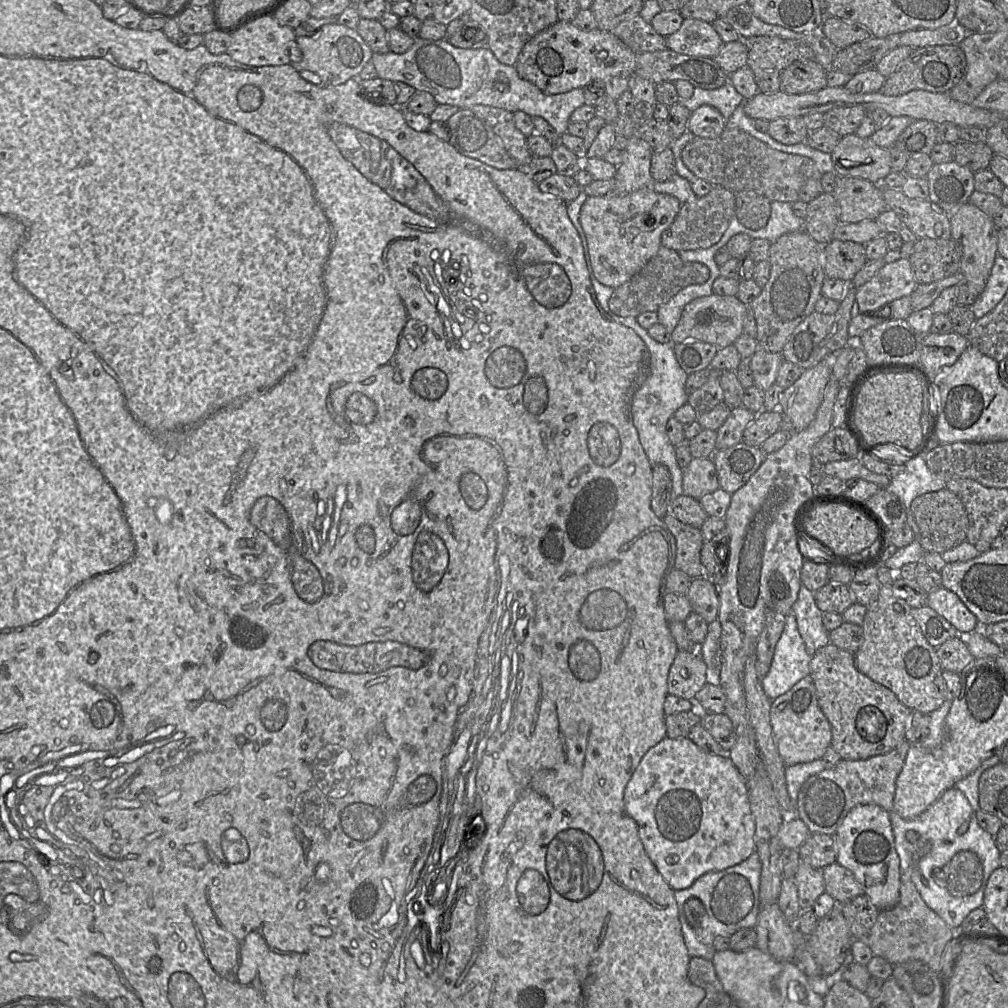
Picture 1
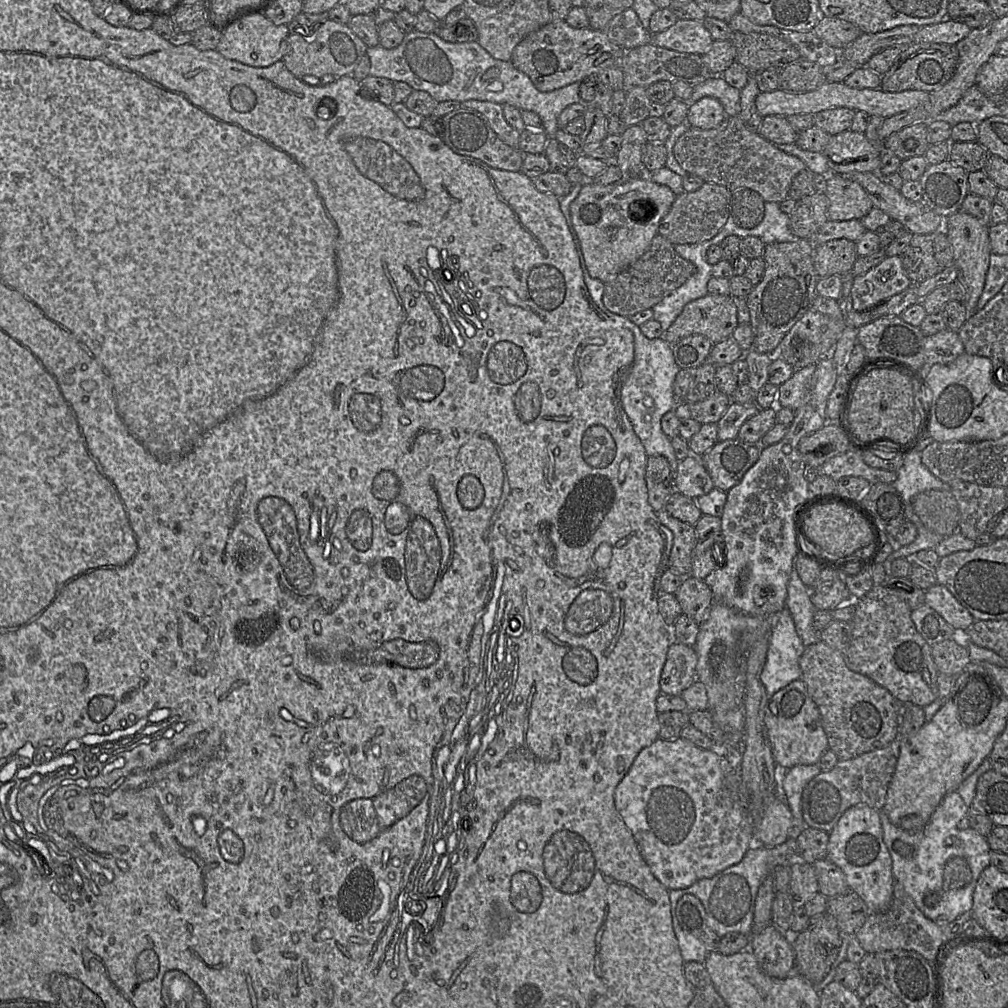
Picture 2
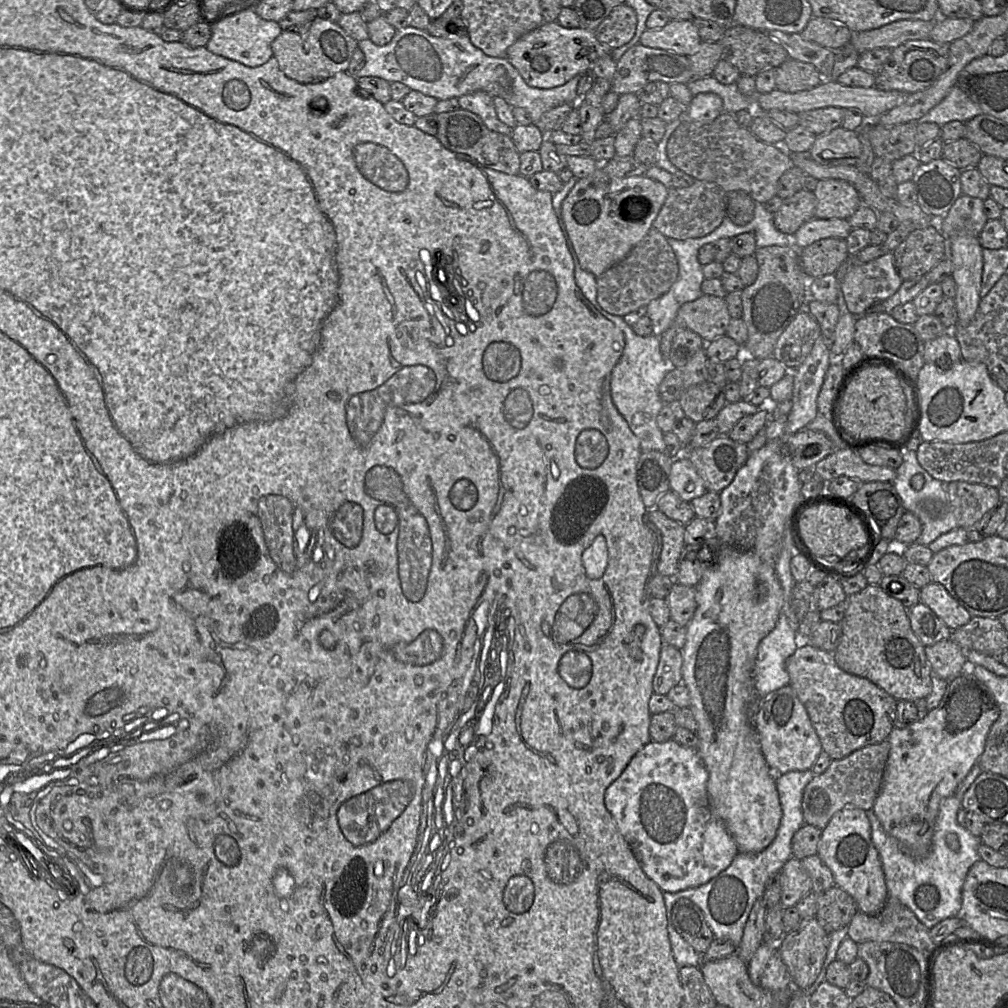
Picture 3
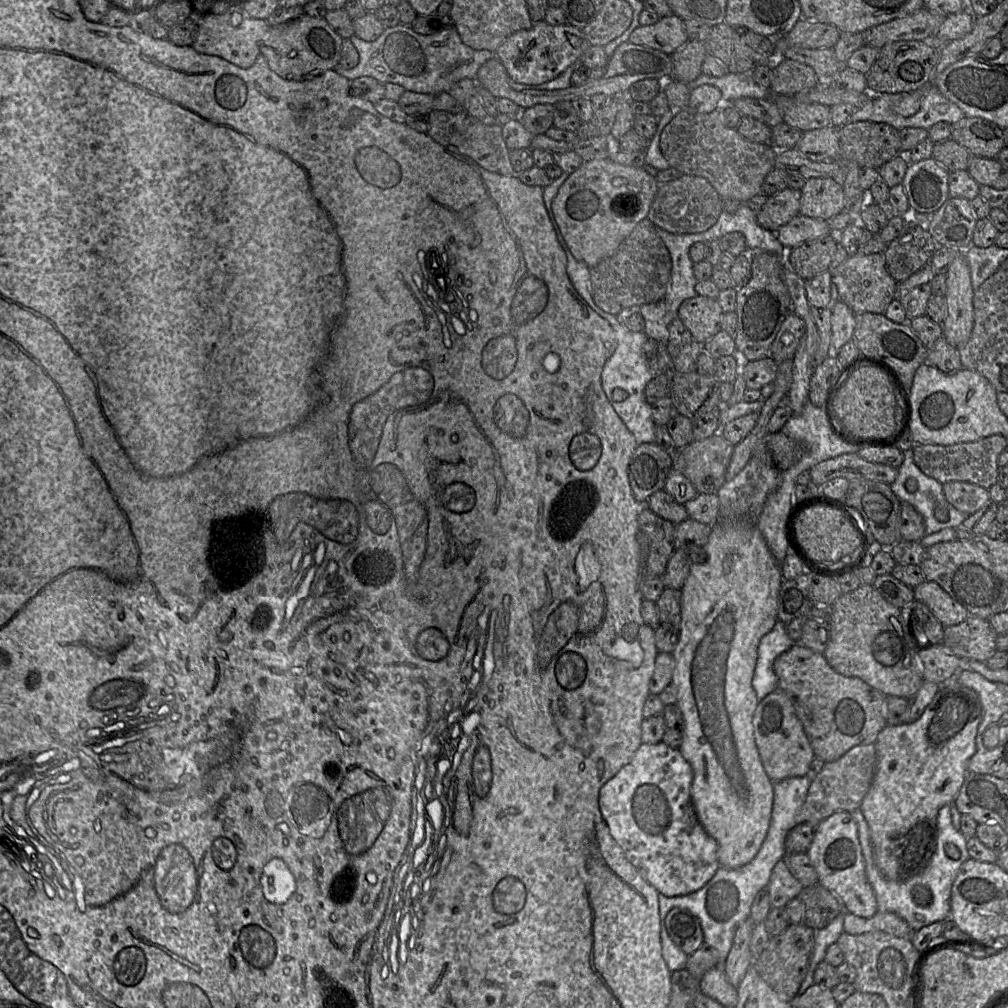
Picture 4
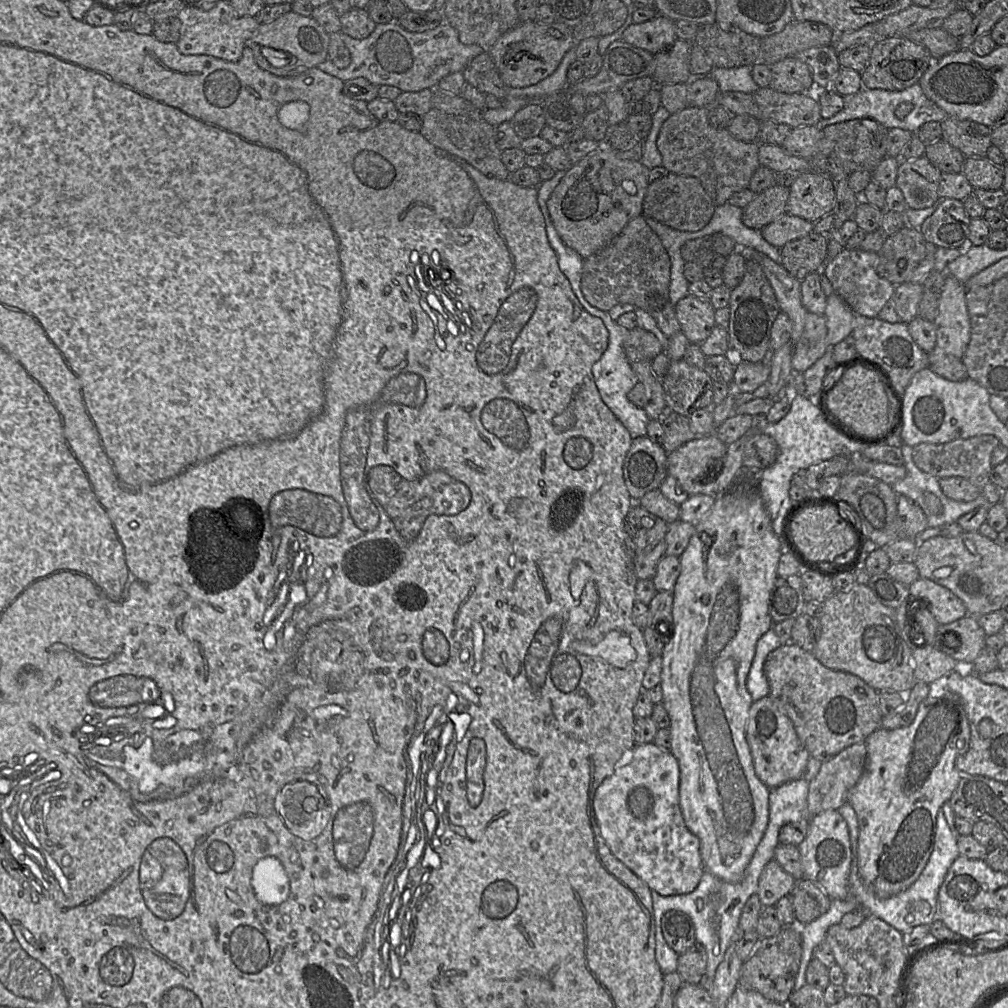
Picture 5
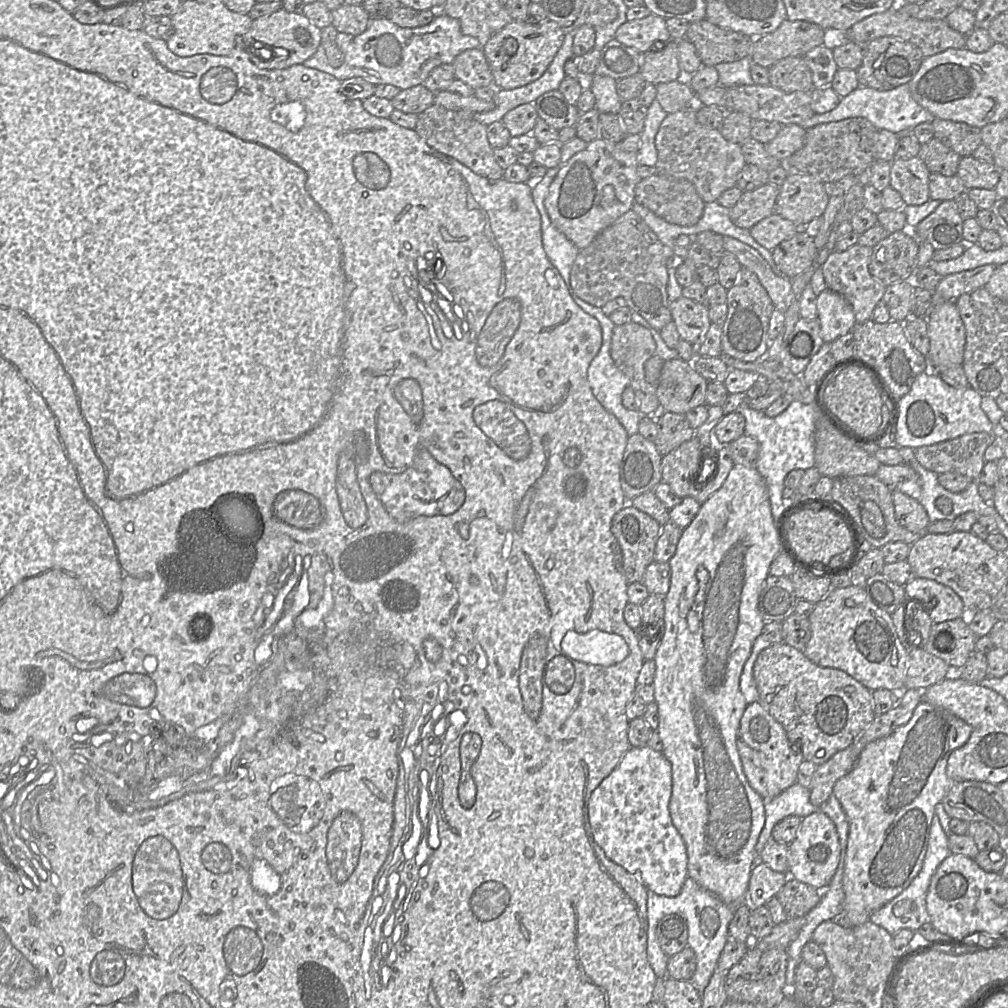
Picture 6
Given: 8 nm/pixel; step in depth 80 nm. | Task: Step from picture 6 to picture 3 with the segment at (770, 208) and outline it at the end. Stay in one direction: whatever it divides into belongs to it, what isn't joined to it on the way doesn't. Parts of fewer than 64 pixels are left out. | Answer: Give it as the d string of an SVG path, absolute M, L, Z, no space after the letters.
M802 189L789 198L783 199L779 209L774 212L774 224L778 230L787 235L793 235L798 228L815 216L816 197L813 191Z

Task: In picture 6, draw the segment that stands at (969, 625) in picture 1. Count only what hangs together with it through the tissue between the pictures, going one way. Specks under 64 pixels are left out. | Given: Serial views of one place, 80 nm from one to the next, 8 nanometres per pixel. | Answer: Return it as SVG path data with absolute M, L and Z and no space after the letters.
M916 577L908 582L904 588L906 596L911 598L908 604L915 601L912 606L917 605L919 610L925 610L930 615L933 623L967 617L966 607L960 596L953 589L944 584L932 579Z

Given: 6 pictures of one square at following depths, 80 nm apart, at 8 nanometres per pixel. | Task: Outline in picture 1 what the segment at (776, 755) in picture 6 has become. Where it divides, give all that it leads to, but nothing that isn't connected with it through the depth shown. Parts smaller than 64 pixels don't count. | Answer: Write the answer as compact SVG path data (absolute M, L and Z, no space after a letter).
M810 676L801 679L789 691L771 700L770 722L778 753L786 766L819 760L831 744L831 726L819 707Z

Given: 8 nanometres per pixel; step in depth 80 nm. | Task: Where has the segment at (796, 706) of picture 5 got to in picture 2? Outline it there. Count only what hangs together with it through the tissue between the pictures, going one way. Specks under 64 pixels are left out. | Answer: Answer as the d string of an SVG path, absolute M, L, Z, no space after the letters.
M818 641L805 647L800 669L800 680L819 710L828 749L839 760L882 749L899 738L901 703L870 678L850 670L841 651Z

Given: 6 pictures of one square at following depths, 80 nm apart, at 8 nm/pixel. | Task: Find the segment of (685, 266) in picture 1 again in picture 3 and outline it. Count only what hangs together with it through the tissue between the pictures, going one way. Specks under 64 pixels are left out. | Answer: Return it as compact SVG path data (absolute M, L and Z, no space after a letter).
M652 227L623 260L596 277L597 301L605 311L623 317L666 294L678 273L678 261L667 238Z

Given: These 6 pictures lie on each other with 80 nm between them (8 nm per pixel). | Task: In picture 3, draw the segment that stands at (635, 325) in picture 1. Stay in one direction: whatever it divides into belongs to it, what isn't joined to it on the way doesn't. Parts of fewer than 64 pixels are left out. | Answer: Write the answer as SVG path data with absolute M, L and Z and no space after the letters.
M567 238L567 247L574 261L574 276L577 286L595 309L619 328L625 337L622 355L611 373L610 390L612 401L628 423L631 431L639 439L641 451L657 450L666 453L663 432L658 427L656 418L664 405L659 396L658 388L670 369L670 364L661 354L660 340L654 335L637 335L621 316L605 311L597 301L597 276L581 267L569 238Z

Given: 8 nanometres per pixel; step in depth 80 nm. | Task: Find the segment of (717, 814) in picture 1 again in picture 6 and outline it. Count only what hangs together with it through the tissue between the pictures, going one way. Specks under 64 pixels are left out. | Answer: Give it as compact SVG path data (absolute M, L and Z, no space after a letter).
M647 745L630 746L588 801L593 841L609 859L638 877L648 890L669 897L680 893L688 877L686 846L669 812L671 792L671 764L663 753Z

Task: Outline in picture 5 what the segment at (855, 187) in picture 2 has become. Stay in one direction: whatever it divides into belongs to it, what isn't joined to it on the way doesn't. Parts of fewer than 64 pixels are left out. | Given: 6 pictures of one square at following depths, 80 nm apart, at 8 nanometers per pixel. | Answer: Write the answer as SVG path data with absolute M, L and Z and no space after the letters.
M799 172L789 187L786 213L815 222L831 213L836 204L834 181L817 172Z

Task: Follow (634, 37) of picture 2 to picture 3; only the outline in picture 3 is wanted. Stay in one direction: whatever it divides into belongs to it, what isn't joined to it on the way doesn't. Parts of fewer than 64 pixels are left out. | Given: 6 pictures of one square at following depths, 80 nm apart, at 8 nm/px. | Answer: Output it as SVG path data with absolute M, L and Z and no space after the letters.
M627 4L617 6L594 31L597 40L610 50L626 45L636 33L637 16Z

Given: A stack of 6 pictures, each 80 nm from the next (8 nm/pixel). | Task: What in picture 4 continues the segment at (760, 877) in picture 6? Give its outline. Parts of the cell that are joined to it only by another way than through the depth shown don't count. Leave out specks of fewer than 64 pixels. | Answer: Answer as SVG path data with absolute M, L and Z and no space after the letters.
M780 860L774 866L766 888L771 907L784 908L798 896L803 885L792 875L785 862Z

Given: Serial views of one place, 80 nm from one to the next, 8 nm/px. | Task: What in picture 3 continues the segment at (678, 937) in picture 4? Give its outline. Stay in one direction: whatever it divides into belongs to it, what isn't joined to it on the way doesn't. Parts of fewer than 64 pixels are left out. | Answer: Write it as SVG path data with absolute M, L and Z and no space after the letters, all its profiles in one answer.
M680 898L672 908L675 930L698 953L706 952L715 939L701 909L688 898Z

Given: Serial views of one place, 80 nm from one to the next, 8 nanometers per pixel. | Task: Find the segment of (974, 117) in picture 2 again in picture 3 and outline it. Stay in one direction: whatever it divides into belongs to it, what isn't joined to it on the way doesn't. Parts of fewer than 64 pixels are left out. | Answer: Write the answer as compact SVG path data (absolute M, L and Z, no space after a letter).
M955 85L952 87L947 96L935 107L933 107L927 114L917 121L910 123L915 123L916 125L923 123L934 123L941 127L944 124L954 121L966 123L967 121L981 114L982 112L980 108L957 85Z

